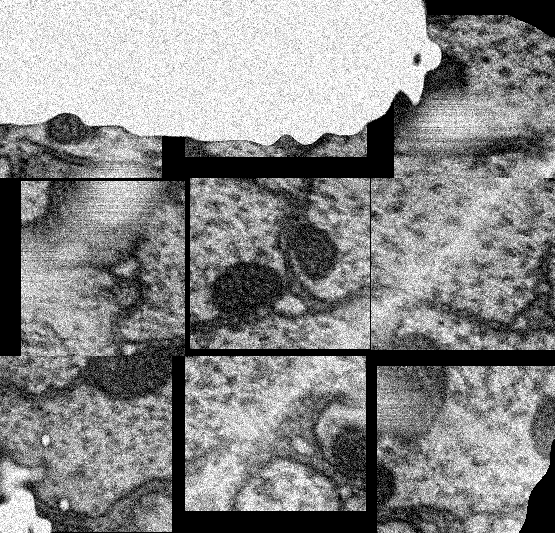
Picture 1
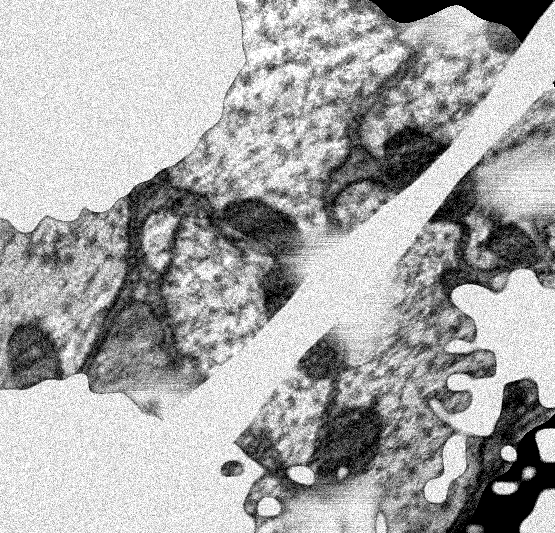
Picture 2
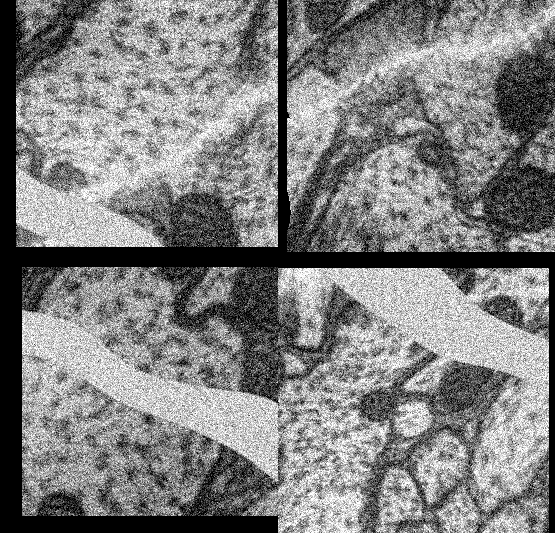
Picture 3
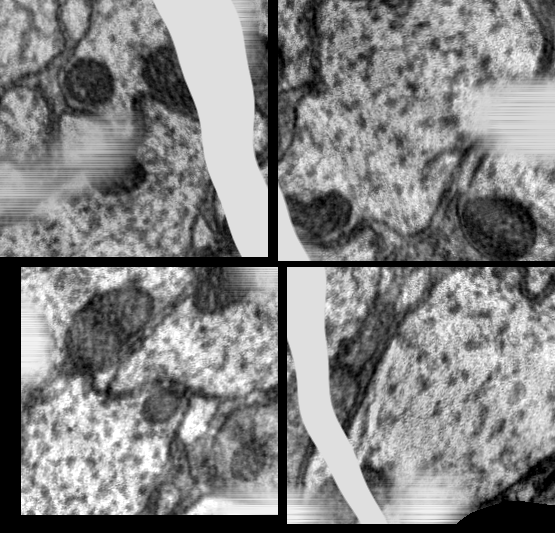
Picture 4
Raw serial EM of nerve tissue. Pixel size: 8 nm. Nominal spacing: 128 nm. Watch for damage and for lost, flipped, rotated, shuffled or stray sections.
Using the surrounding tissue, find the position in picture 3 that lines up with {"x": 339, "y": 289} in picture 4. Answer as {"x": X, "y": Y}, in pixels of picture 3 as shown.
{"x": 491, "y": 15}

